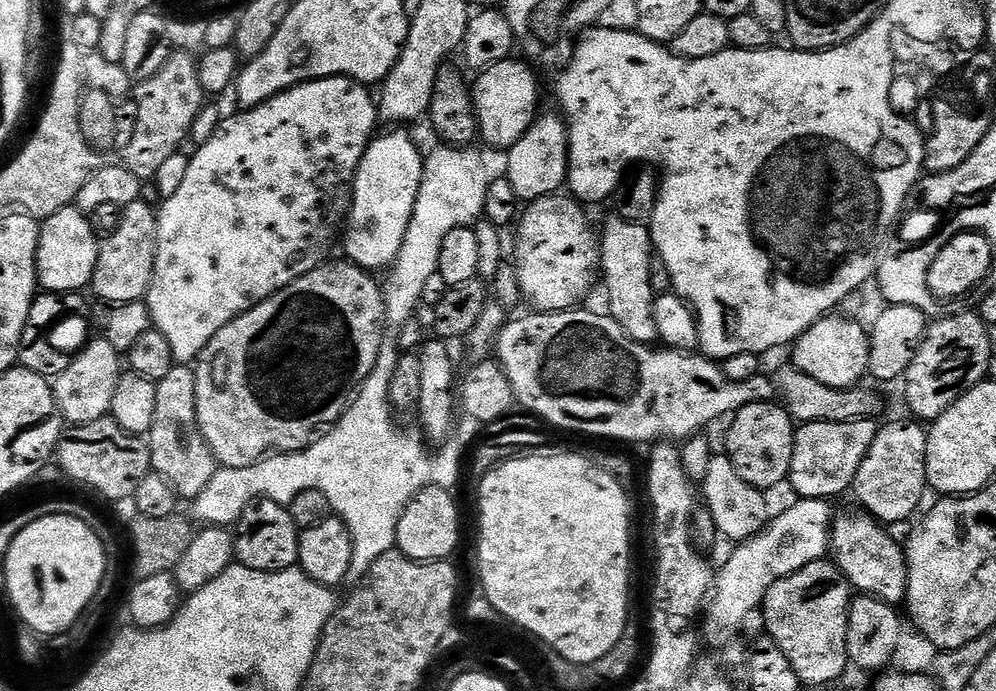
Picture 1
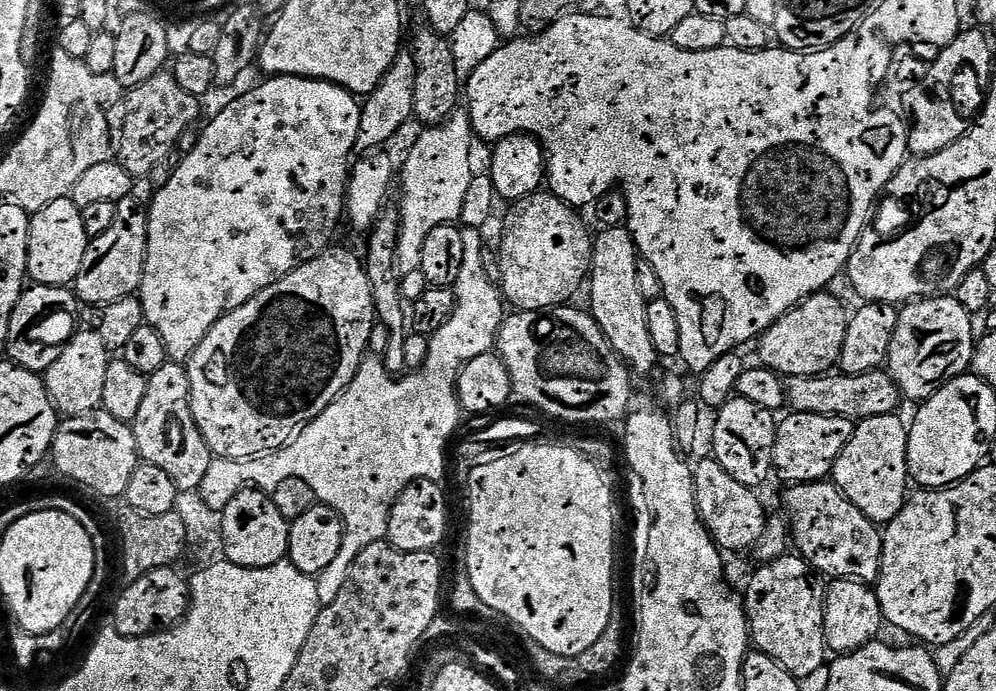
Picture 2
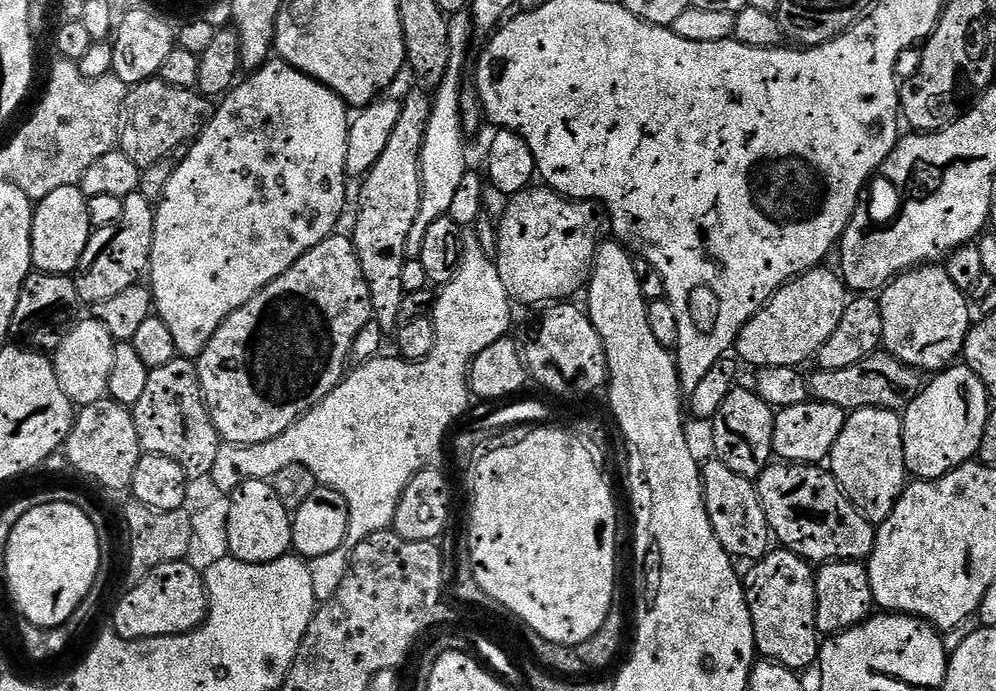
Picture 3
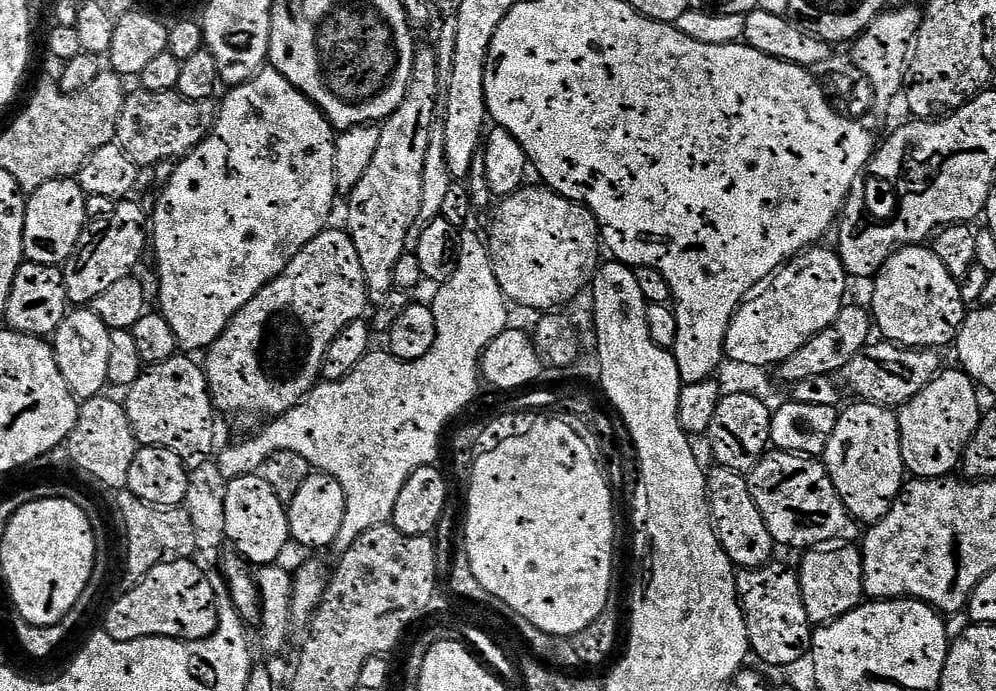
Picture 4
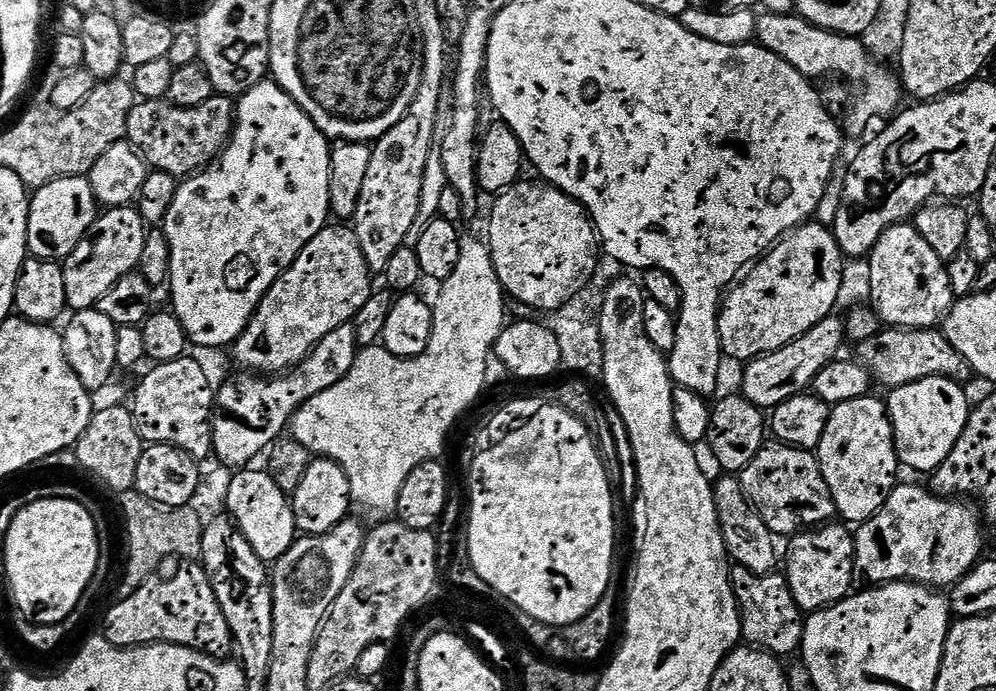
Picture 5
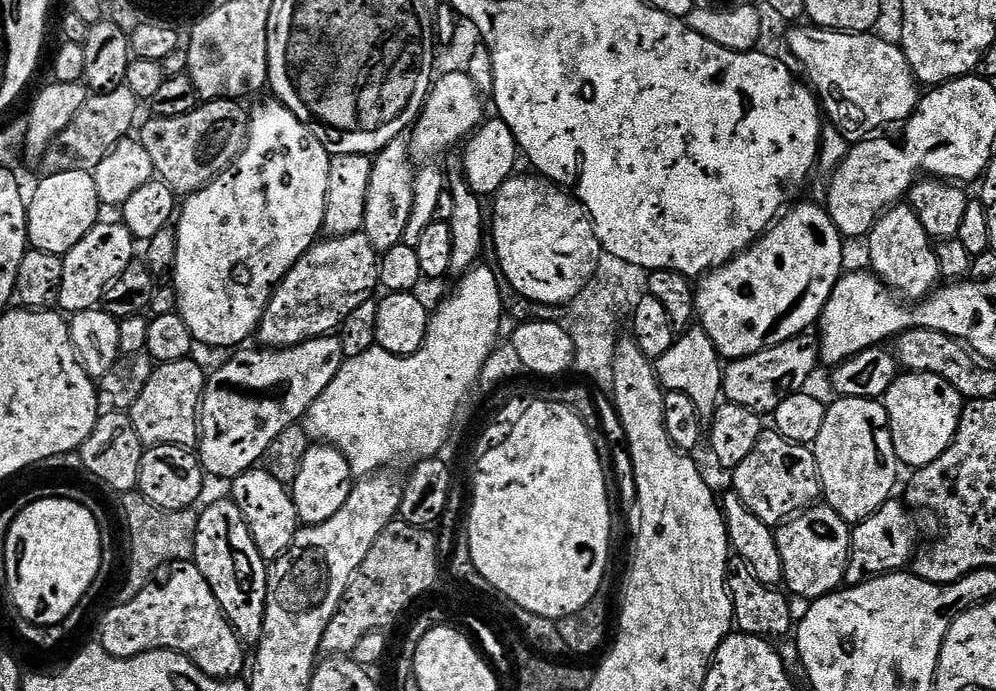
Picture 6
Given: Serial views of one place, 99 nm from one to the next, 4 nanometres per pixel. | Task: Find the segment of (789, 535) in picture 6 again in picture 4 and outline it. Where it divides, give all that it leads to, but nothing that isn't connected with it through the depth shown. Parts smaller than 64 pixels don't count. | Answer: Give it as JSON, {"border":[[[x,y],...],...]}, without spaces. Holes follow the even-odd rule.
{"border":[[[821,546],[803,553],[798,563],[804,614],[813,626],[828,624],[854,610],[865,599],[864,557],[856,546]]]}

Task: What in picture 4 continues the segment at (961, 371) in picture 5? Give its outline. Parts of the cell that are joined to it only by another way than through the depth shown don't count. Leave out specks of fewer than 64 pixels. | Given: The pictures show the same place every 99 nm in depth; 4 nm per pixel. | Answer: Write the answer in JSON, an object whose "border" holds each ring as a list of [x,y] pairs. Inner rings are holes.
{"border":[[[869,342],[863,350],[854,354],[844,367],[842,380],[857,392],[861,401],[880,404],[884,408],[899,409],[923,390],[942,371],[939,351],[931,348],[904,348],[891,342]]]}

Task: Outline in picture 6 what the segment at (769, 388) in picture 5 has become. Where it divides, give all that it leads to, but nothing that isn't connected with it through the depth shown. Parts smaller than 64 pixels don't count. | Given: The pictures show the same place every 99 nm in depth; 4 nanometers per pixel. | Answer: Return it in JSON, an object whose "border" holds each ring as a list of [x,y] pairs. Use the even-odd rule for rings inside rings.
{"border":[[[811,335],[795,336],[773,348],[763,348],[758,354],[731,361],[724,368],[723,399],[729,404],[746,406],[746,410],[770,414],[790,394],[805,391],[812,371],[818,365],[818,344]]]}

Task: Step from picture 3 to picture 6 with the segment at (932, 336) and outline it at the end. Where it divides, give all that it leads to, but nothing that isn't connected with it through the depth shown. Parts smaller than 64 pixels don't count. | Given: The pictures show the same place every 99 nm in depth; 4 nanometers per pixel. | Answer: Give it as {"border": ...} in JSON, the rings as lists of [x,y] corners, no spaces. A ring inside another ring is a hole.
{"border":[[[901,202],[889,208],[868,233],[866,243],[871,271],[905,301],[919,302],[931,296],[941,283],[934,241],[926,234],[916,211],[907,203]]]}

